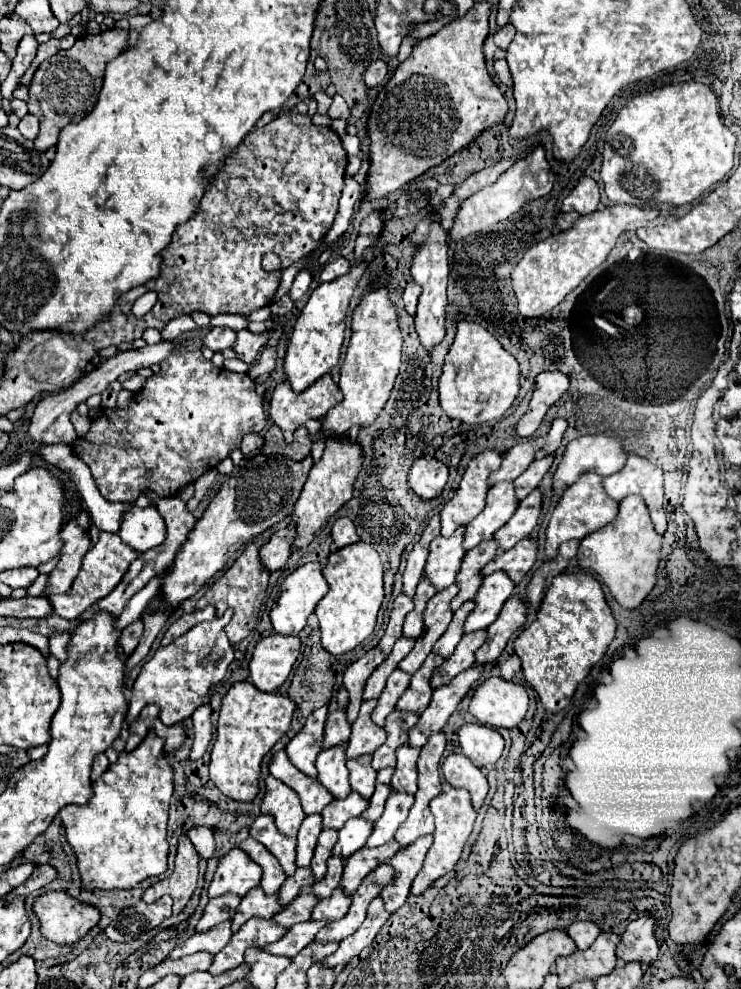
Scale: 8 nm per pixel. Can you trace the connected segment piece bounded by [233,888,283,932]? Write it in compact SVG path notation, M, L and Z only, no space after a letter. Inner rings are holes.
M253 888L247 896L241 898L241 904L237 906L233 916L233 932L237 932L249 918L273 918L281 908L279 894L267 896L261 888Z

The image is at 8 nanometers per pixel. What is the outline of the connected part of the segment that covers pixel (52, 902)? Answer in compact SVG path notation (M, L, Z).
M47 892L33 904L41 920L41 934L57 944L75 944L99 922L99 910L71 898L67 892Z

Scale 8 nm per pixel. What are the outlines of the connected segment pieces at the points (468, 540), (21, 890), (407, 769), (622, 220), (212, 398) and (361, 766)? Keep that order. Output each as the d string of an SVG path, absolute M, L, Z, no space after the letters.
M497 482L495 486L491 486L485 510L473 522L467 524L463 540L465 550L475 548L483 540L491 540L493 534L515 514L517 506L519 500L515 496L513 482Z
M49 864L37 866L35 872L33 872L33 874L23 882L23 884L19 884L15 890L11 890L11 894L7 896L7 900L15 898L15 896L25 898L25 896L29 896L29 894L35 892L35 890L41 890L43 886L47 886L47 884L53 882L55 878L57 878L57 870L55 870L53 866L49 866Z
M403 744L397 748L397 768L391 780L391 786L395 792L407 792L415 794L417 790L417 758L419 748Z
M625 204L607 206L589 216L579 216L577 222L581 224L573 224L569 230L553 234L547 240L531 246L511 272L519 312L527 318L537 318L561 304L563 298L589 276L591 270L607 260L607 254L615 246L619 234L633 220L637 220L637 208Z
M193 336L193 338L183 338L183 340L179 340L179 342L183 342L183 350L175 350L175 354L171 354L171 358L167 358L167 362L161 362L159 374L153 374L153 376L147 378L145 386L131 398L131 402L129 402L127 408L115 408L115 410L113 410L113 416L103 416L103 410L101 410L99 416L91 420L89 432L87 432L83 438L77 438L77 440L73 442L73 446L71 446L71 448L73 448L73 454L75 454L77 458L81 458L81 460L89 466L89 470L91 470L91 474L93 474L93 480L95 480L95 484L97 484L101 496L103 496L105 500L109 500L109 502L135 502L135 500L137 500L143 492L147 492L147 490L149 490L149 492L155 492L159 498L177 496L177 492L179 492L185 484L195 482L199 476L203 476L205 472L209 472L211 468L215 468L223 458L227 458L229 452L235 450L235 448L241 444L241 440L243 440L245 434L261 432L261 430L265 428L265 424L267 424L265 408L263 408L263 396L257 396L257 392L255 392L255 382L253 382L247 374L235 374L235 372L229 372L229 370L225 370L225 368L217 368L213 362L205 360L203 354L201 354L201 346L203 346L203 344L201 344L201 338L197 338L197 336Z
M363 754L363 756L355 758L355 760L349 760L347 762L347 768L349 768L351 788L355 792L359 792L363 798L369 800L371 794L373 794L375 776L377 776L377 772L371 766L371 756L369 754Z

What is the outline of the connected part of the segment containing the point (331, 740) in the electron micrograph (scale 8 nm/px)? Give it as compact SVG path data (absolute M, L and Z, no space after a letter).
M341 688L337 694L335 694L335 702L329 710L329 716L327 716L327 724L325 724L325 738L323 738L323 748L331 748L331 746L337 746L341 742L347 742L349 740L349 734L351 734L351 724L347 722L347 690Z

